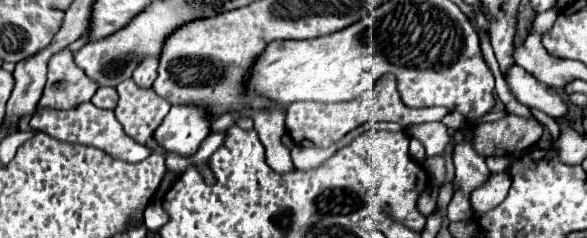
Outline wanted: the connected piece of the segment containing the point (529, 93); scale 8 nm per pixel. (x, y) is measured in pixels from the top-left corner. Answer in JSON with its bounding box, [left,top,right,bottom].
[506,65,570,117]

